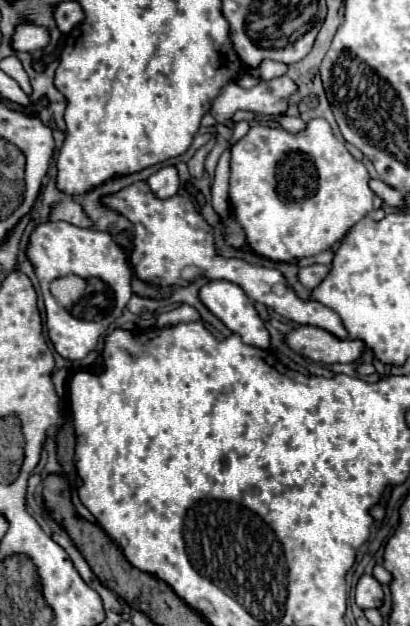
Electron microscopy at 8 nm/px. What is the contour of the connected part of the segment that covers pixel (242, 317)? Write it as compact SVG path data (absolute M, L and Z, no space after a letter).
M208 281L198 291L204 307L216 315L232 333L240 335L244 343L266 349L270 347L268 331L258 317L246 293L230 281Z

